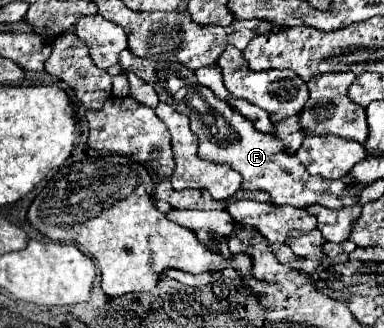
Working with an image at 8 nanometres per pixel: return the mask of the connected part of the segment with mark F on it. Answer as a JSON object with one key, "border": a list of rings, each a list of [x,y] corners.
{"border":[[[124,49],[120,53],[120,67],[124,71],[132,71],[138,77],[142,77],[146,83],[150,83],[156,93],[160,95],[160,101],[168,103],[182,115],[190,119],[190,127],[194,135],[198,137],[198,151],[200,159],[212,161],[212,163],[226,163],[232,169],[236,169],[242,175],[242,189],[254,189],[264,191],[272,197],[272,203],[276,205],[290,205],[290,207],[308,207],[308,205],[324,205],[332,209],[340,209],[342,205],[354,205],[356,195],[360,191],[348,191],[348,177],[328,181],[316,175],[308,175],[304,165],[292,155],[284,153],[284,143],[280,137],[272,137],[268,133],[256,131],[252,121],[242,117],[240,113],[234,113],[228,103],[216,99],[212,91],[202,87],[194,73],[186,69],[180,63],[164,63],[148,61],[142,57],[136,57],[130,49]]]}

